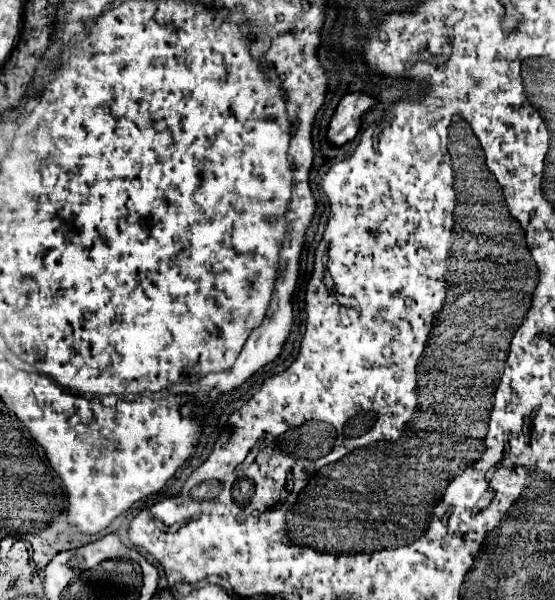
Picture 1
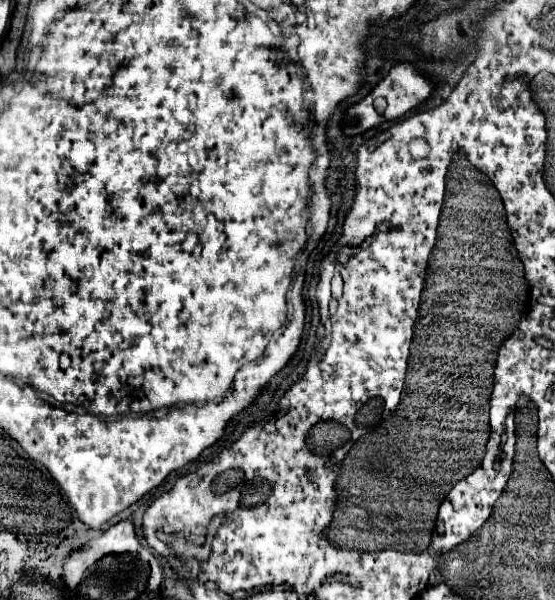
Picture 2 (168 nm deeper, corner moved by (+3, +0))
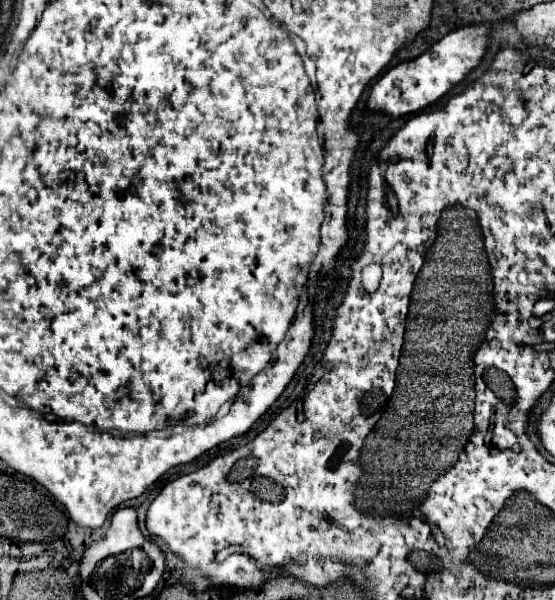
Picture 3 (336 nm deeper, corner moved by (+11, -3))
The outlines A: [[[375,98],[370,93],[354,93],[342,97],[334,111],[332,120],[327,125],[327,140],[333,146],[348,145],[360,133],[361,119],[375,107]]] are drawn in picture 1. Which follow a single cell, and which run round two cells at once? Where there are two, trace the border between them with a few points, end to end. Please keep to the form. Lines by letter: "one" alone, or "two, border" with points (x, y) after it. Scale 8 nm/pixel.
A: one

